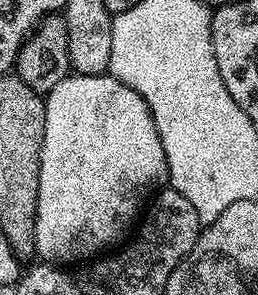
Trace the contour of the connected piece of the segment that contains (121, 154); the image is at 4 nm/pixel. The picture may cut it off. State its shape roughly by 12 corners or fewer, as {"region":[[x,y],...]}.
{"region":[[113,75],[44,96],[33,250],[81,265],[168,184]]}

